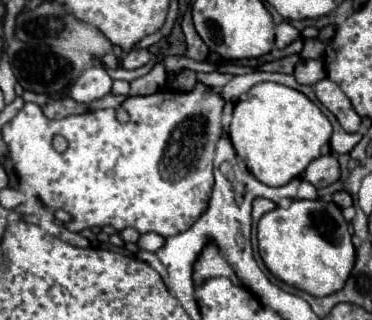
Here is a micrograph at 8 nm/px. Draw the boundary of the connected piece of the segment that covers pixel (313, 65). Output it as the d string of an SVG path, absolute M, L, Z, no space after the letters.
M301 60L297 66L295 66L295 72L293 72L295 80L299 84L317 84L319 80L325 78L325 66L321 60Z

